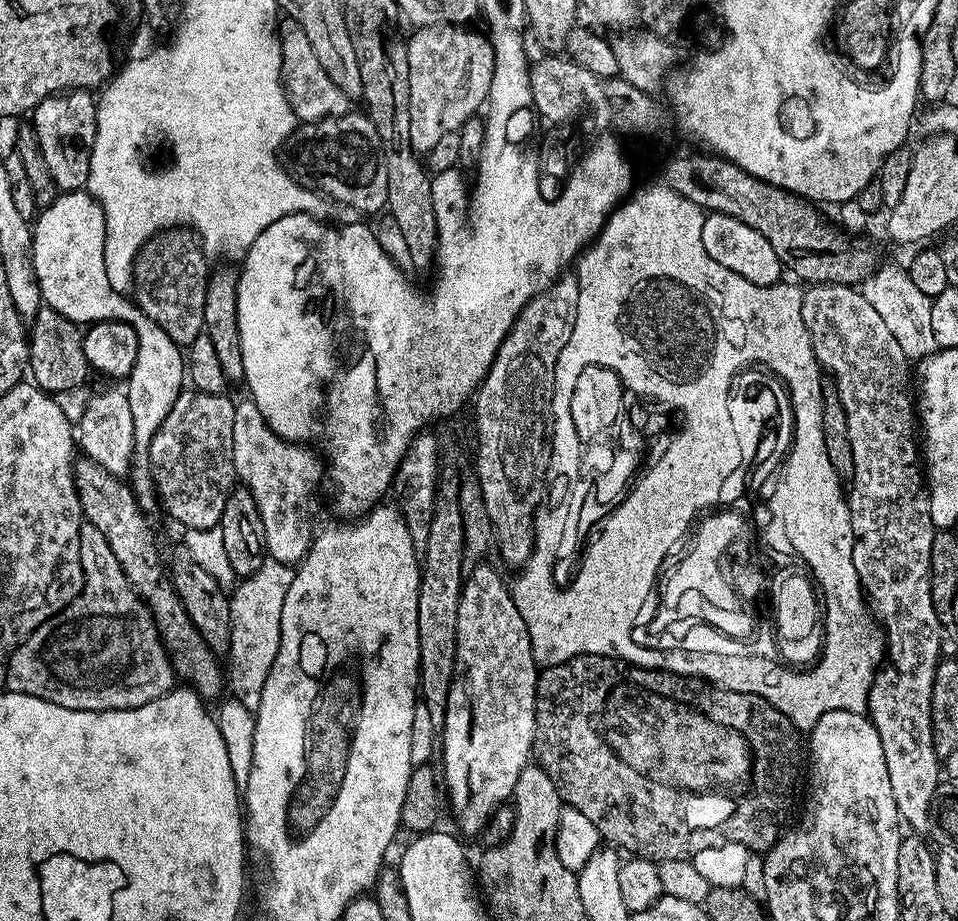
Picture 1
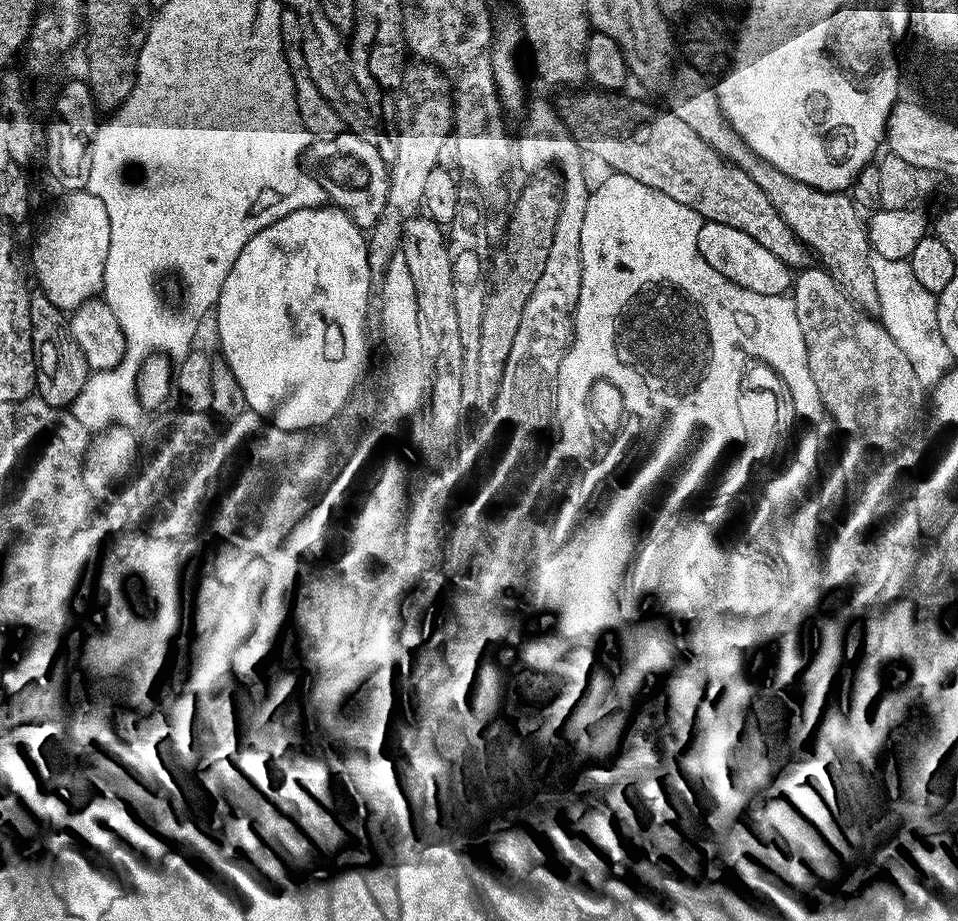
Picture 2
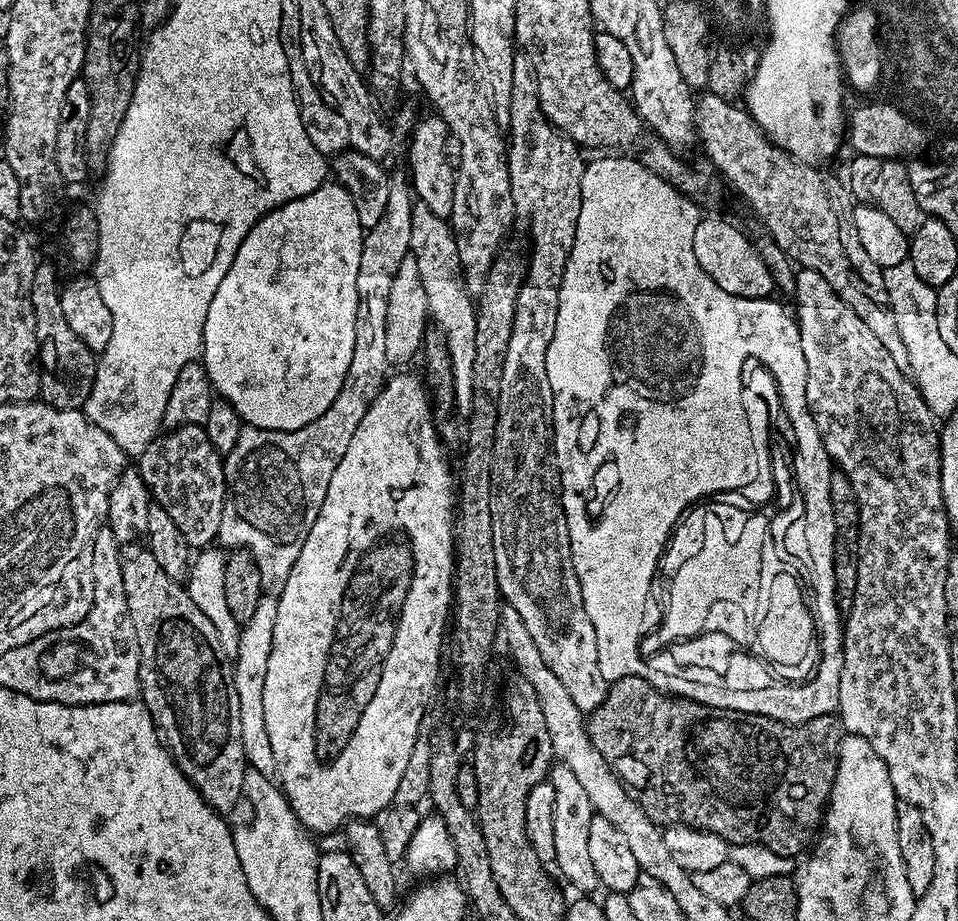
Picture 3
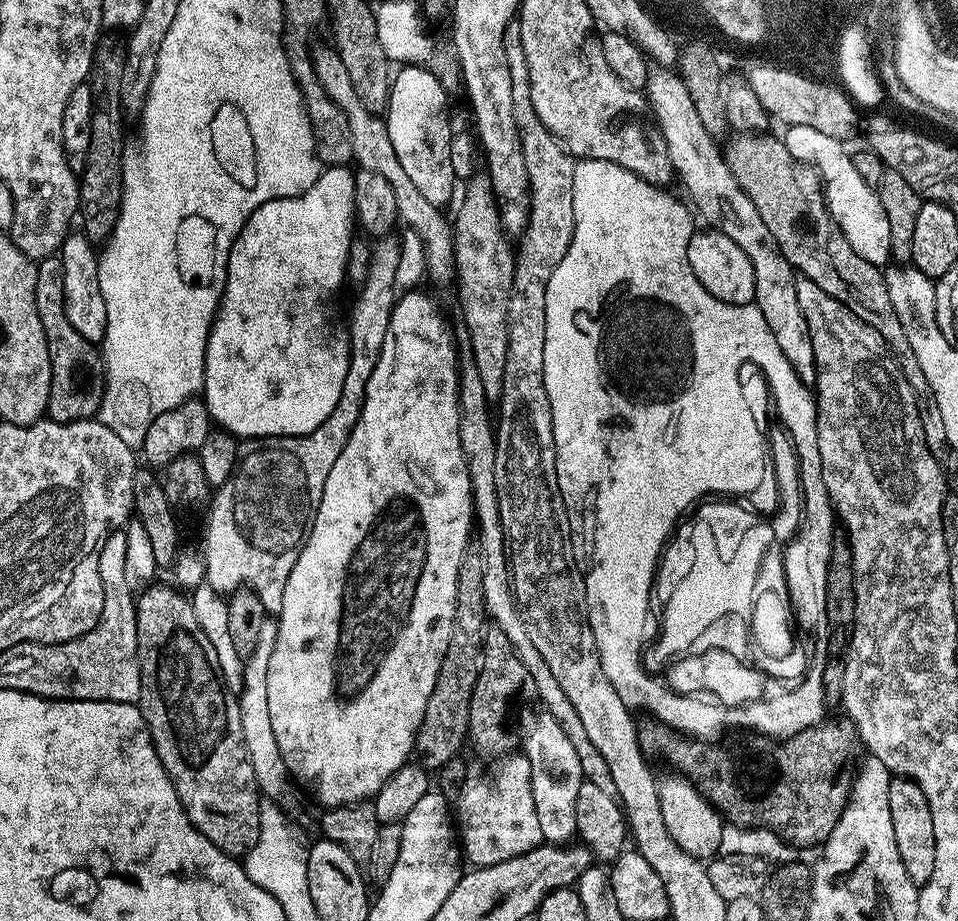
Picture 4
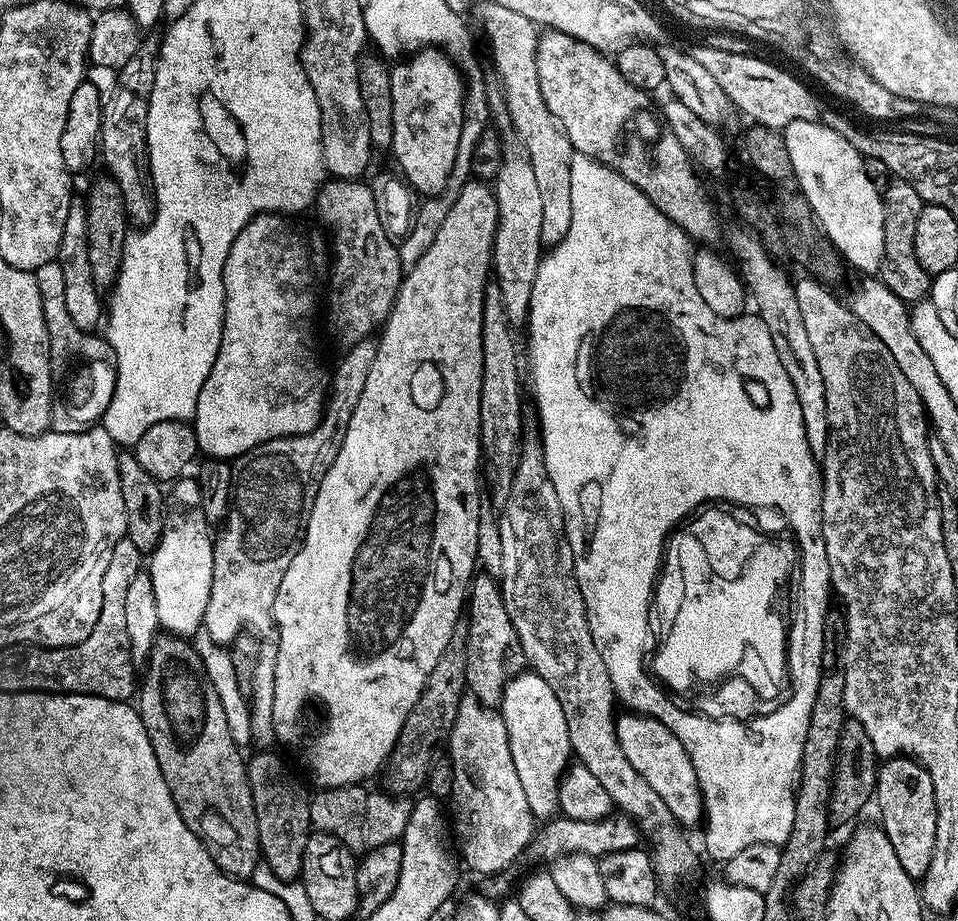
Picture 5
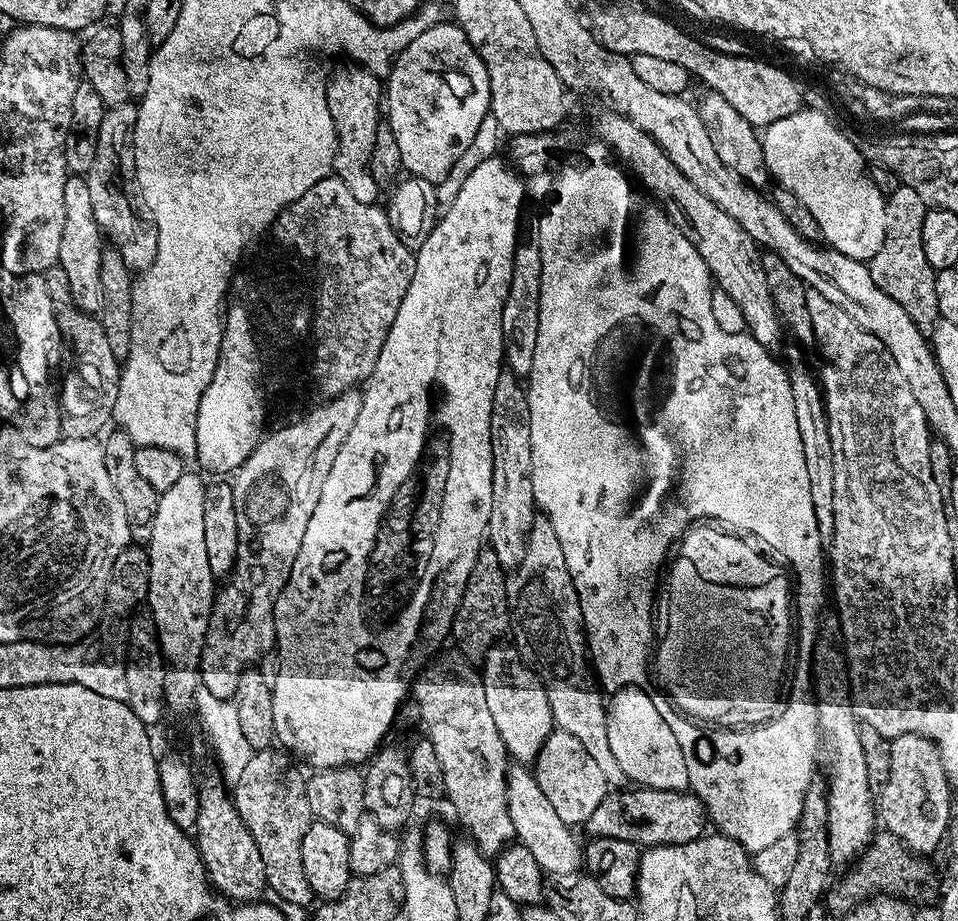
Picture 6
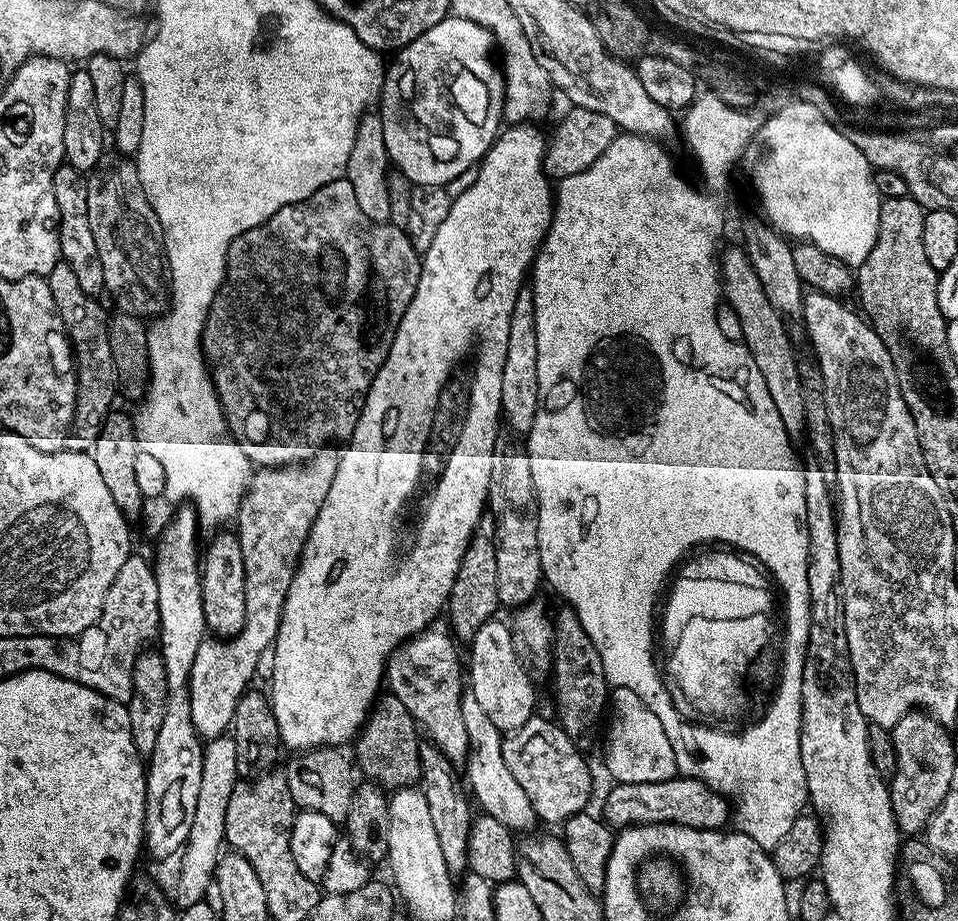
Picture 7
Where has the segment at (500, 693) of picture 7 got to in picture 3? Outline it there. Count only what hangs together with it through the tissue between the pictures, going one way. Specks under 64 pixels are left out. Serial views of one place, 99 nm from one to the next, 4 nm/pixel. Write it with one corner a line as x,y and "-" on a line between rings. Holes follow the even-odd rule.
560,762
551,769
550,782
554,786
554,854
556,855
555,867
560,867
560,872
576,888
581,888
581,893
592,894
597,891
598,881
594,874
594,862
590,862
590,822
594,815
590,798
586,798
586,790
582,790
574,770

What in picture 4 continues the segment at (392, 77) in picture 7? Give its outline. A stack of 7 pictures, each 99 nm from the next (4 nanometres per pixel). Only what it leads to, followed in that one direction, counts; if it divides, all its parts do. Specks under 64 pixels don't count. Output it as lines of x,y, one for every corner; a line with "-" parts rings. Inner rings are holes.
404,66
399,71
400,73
397,71
391,81
386,116
389,121
404,120
402,148
406,153
406,167
410,174
410,182
418,186
426,202
430,202
438,209
443,209
444,203
452,196
452,184
457,183
454,170
450,166
450,146
448,145
449,93
441,86
438,77
423,66

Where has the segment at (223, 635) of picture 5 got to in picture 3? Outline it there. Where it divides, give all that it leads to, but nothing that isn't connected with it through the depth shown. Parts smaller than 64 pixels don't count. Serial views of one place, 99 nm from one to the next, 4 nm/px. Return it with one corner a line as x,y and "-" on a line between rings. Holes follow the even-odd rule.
393,179
389,183
384,216
378,226
367,229
362,236
356,262
358,303
354,322
354,354
350,358
350,370
346,370
342,390
338,390
338,398
334,398
332,405
318,418
314,418
314,422
287,434
265,428
241,427
238,442
234,442
234,450
223,457
225,508
222,510
218,540
221,545
225,544
225,549
244,549
253,556
261,576
261,586
268,594
283,593
293,579
292,567
298,562
298,554
302,554
302,546
310,534
310,526
314,526
322,510
330,478
334,478
334,470
338,470
338,462
342,462
342,454
346,454
346,446
350,446
354,430
358,430
362,418
366,418
366,410
370,410
374,398
378,398
378,394
384,389
384,381
390,372
390,358
386,354
386,310
390,285
401,275
400,267
403,266
404,259
407,261
410,256
410,218
414,203
413,189
409,181
404,180

